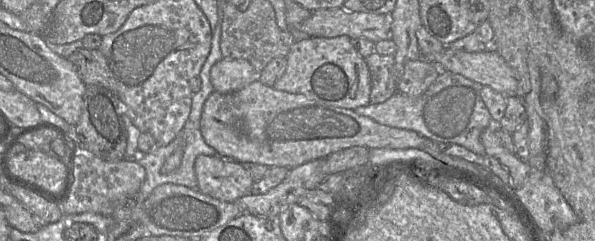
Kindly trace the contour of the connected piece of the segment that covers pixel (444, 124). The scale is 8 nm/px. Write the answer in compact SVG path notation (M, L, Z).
M440 70L436 80L418 97L396 91L382 103L369 103L355 108L354 111L380 124L412 130L432 141L461 145L473 153L485 156L480 135L485 128L494 124L494 120L482 100L482 87L478 82L460 74Z

